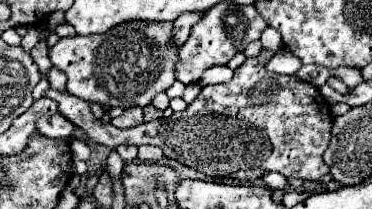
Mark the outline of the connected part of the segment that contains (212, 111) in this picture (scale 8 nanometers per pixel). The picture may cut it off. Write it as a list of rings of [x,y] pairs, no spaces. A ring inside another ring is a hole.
[[[263,48],[259,56],[247,58],[235,70],[231,82],[205,86],[183,112],[125,130],[103,124],[91,114],[85,100],[67,92],[49,88],[45,96],[53,98],[59,104],[59,112],[81,128],[93,144],[103,144],[107,148],[117,148],[121,144],[153,144],[159,146],[167,158],[191,166],[219,184],[257,182],[271,170],[287,178],[319,180],[329,172],[321,158],[333,126],[329,102],[313,84],[297,76],[269,72],[267,62],[273,54],[273,50]]]

